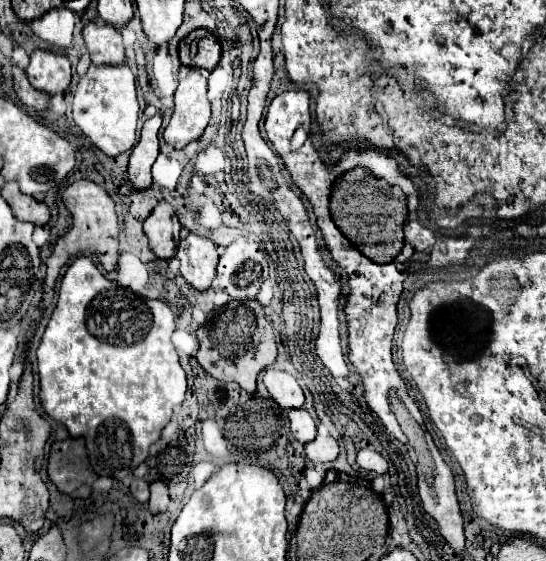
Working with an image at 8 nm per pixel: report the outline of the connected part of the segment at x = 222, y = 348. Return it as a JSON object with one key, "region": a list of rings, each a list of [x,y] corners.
{"region":[[[254,298],[230,300],[224,308],[216,310],[208,320],[208,326],[196,330],[200,350],[196,354],[198,364],[216,380],[236,382],[248,394],[256,390],[256,378],[262,368],[276,360],[274,328],[268,322],[264,308]]]}

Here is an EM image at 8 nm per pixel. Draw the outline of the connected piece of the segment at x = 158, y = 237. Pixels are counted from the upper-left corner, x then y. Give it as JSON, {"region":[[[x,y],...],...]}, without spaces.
{"region":[[[160,202],[144,222],[144,234],[148,236],[150,248],[158,258],[172,258],[180,240],[180,220],[176,210],[168,202]]]}

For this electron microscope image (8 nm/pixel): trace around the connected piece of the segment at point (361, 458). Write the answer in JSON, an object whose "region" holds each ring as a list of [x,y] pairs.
{"region":[[[360,450],[356,462],[364,470],[372,470],[372,472],[378,472],[378,474],[384,474],[388,470],[388,462],[384,460],[384,456],[380,452],[374,452],[374,450]]]}

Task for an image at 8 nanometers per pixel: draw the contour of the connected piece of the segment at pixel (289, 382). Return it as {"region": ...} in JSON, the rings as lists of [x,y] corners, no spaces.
{"region":[[[268,368],[264,374],[264,384],[280,408],[290,410],[290,408],[300,408],[304,404],[304,392],[292,374]]]}

